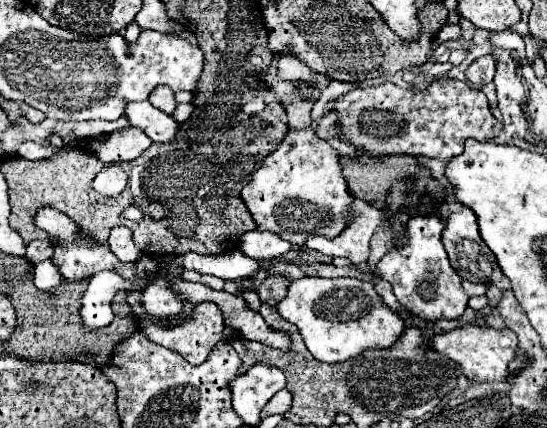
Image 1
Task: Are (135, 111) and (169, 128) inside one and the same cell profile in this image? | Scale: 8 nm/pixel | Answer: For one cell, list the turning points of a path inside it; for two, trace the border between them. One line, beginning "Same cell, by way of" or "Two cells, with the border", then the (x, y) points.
Same cell, by way of (154, 119)

